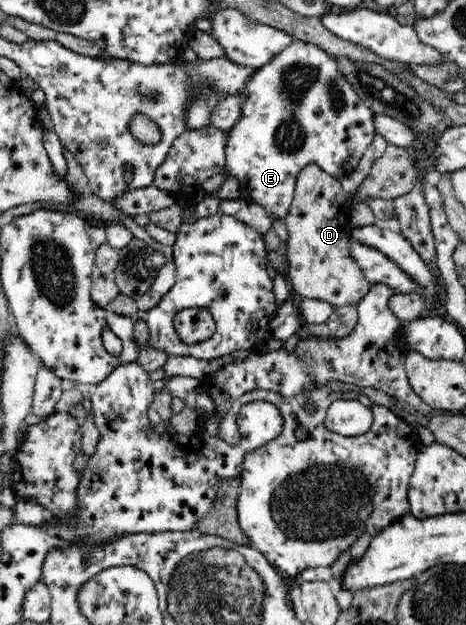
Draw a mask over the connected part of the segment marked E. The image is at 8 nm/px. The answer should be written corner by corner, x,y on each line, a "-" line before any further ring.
294,40
268,64
256,68
242,94
245,97
242,116
228,131
225,170
248,191
254,204
264,208
271,222
276,219
282,222
288,216
297,177
304,167
314,164
334,177
344,176
358,165
377,135
373,117
377,110
356,94
338,70
336,58
330,58
324,49
314,43

